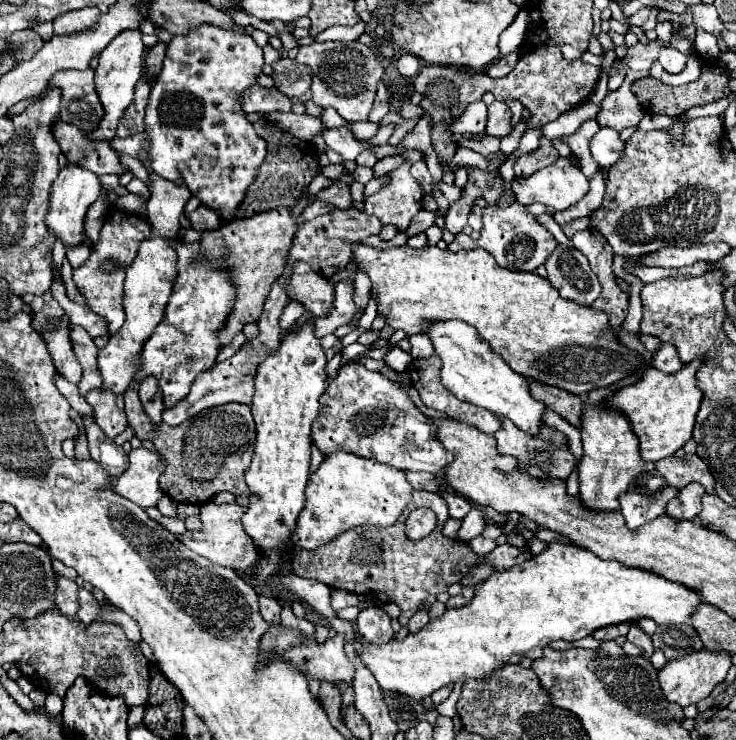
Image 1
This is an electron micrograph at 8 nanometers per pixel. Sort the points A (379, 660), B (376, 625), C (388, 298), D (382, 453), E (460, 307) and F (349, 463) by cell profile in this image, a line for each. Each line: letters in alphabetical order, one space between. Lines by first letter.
A
B
C E
D
F

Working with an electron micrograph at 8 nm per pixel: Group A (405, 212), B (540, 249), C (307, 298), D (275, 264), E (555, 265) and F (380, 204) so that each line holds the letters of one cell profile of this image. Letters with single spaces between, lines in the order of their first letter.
A F
B
C
D
E

